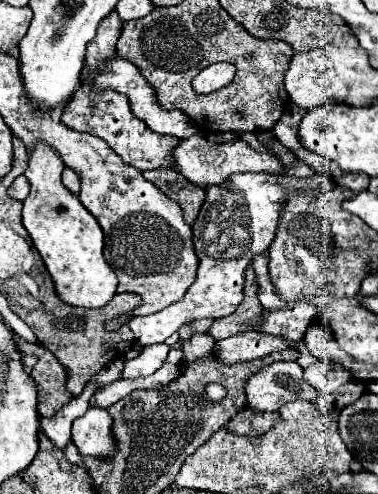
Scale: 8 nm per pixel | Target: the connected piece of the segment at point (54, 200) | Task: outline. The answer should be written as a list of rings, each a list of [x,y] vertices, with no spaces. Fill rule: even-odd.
[[[38,142],[32,148],[28,154],[28,168],[24,172],[30,182],[30,194],[24,200],[22,222],[54,280],[60,300],[72,306],[100,308],[114,298],[118,278],[102,256],[102,228],[98,226],[96,218],[80,204],[78,196],[62,186],[62,170],[64,162],[58,150],[54,150],[50,144]]]

